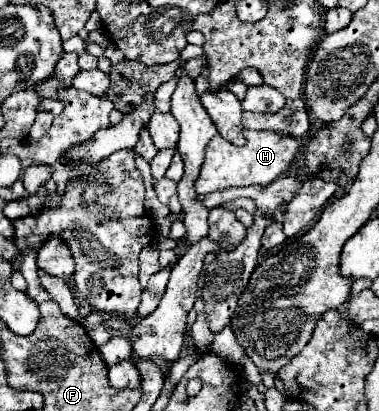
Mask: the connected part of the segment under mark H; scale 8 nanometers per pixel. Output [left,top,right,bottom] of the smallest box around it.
[195,130,299,194]

